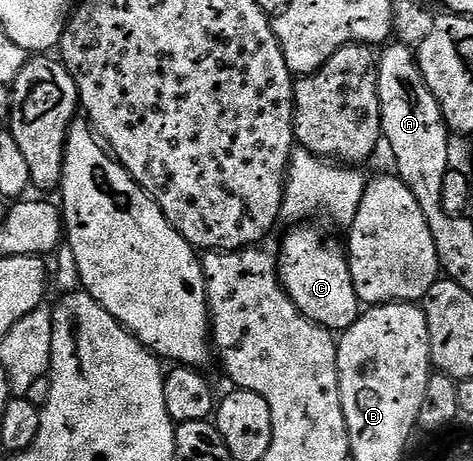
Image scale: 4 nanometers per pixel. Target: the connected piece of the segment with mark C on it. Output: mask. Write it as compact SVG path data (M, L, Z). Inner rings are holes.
M295 226L277 251L279 281L289 298L314 324L320 324L332 333L341 334L361 315L361 301L353 286L353 274L347 261L344 245L319 228Z

